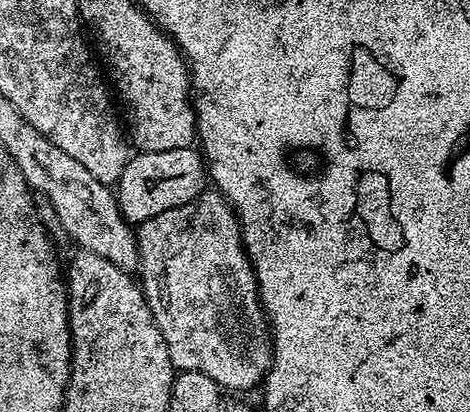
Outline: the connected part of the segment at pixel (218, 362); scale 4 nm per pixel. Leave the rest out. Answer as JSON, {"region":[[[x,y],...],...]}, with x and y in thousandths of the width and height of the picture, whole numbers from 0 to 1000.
{"region":[[[462,464],[434,466],[417,483],[409,483],[409,493],[366,502],[366,512],[349,512],[323,532],[300,539],[291,549],[289,573],[294,580],[294,650],[289,663],[298,675],[302,711],[311,718],[311,733],[323,755],[332,794],[340,794],[340,813],[349,813],[349,833],[357,842],[357,862],[366,871],[372,898],[389,905],[423,903],[443,910],[443,920],[451,920],[481,949],[540,942],[547,947],[560,932],[564,910],[579,883],[579,867],[570,854],[570,782],[557,748],[557,723],[549,716],[549,680],[540,665],[540,650],[523,614],[523,602],[515,597],[515,546],[506,539],[506,522],[487,488]]]}

